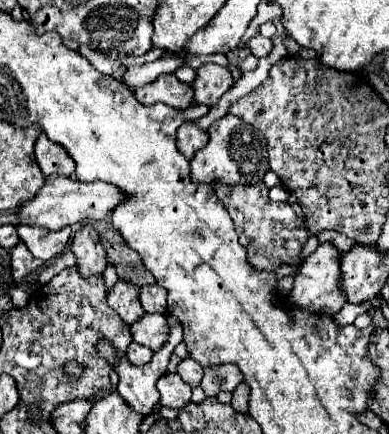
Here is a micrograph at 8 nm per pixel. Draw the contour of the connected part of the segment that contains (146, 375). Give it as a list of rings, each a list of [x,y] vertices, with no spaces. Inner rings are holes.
[[[168,315],[168,325],[172,327],[172,333],[170,333],[170,337],[168,337],[166,347],[162,347],[158,353],[154,353],[152,361],[150,361],[150,363],[146,363],[146,365],[142,365],[142,367],[134,367],[126,357],[118,359],[118,357],[116,357],[116,353],[114,353],[114,347],[112,347],[110,343],[106,343],[106,341],[100,341],[100,343],[98,343],[98,351],[100,351],[100,355],[102,355],[102,357],[106,357],[108,361],[112,361],[112,363],[114,363],[116,373],[120,375],[120,383],[118,383],[116,391],[120,393],[120,397],[124,399],[124,403],[126,403],[130,409],[134,409],[136,413],[140,413],[142,417],[148,417],[148,415],[156,409],[156,405],[158,405],[156,381],[158,381],[158,377],[162,377],[162,375],[166,373],[166,367],[168,367],[170,355],[172,355],[174,347],[182,341],[182,325],[176,321],[176,317],[170,317],[170,315]]]

